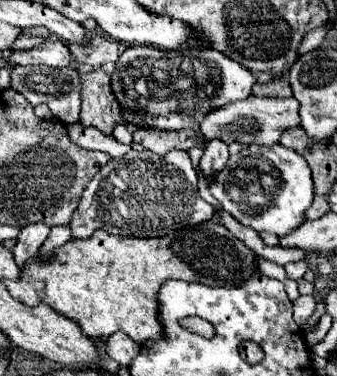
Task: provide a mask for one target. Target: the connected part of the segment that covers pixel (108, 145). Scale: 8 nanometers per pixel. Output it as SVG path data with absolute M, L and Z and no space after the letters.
M71 123L67 125L67 133L73 139L73 143L77 143L83 149L95 149L95 151L105 151L109 153L113 159L123 157L125 153L131 151L131 145L123 145L117 139L103 135L99 129L95 127L83 127L81 123Z

